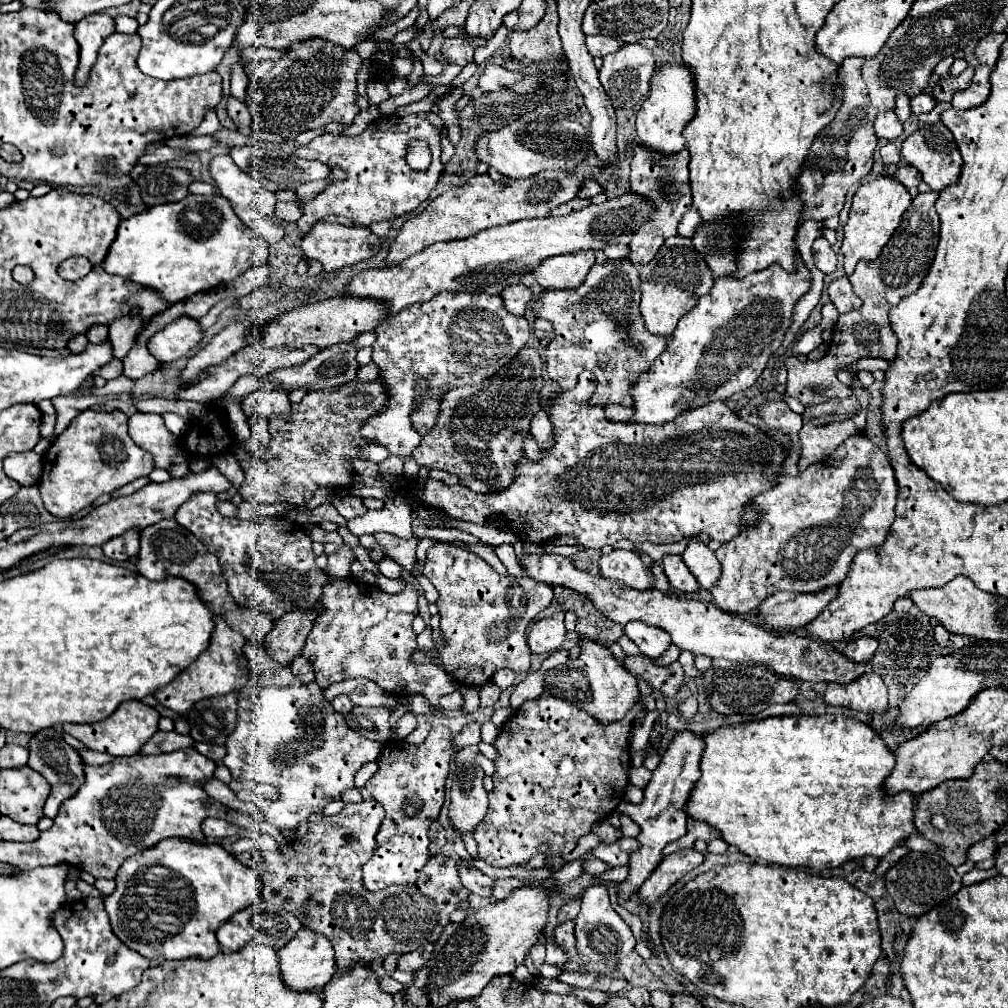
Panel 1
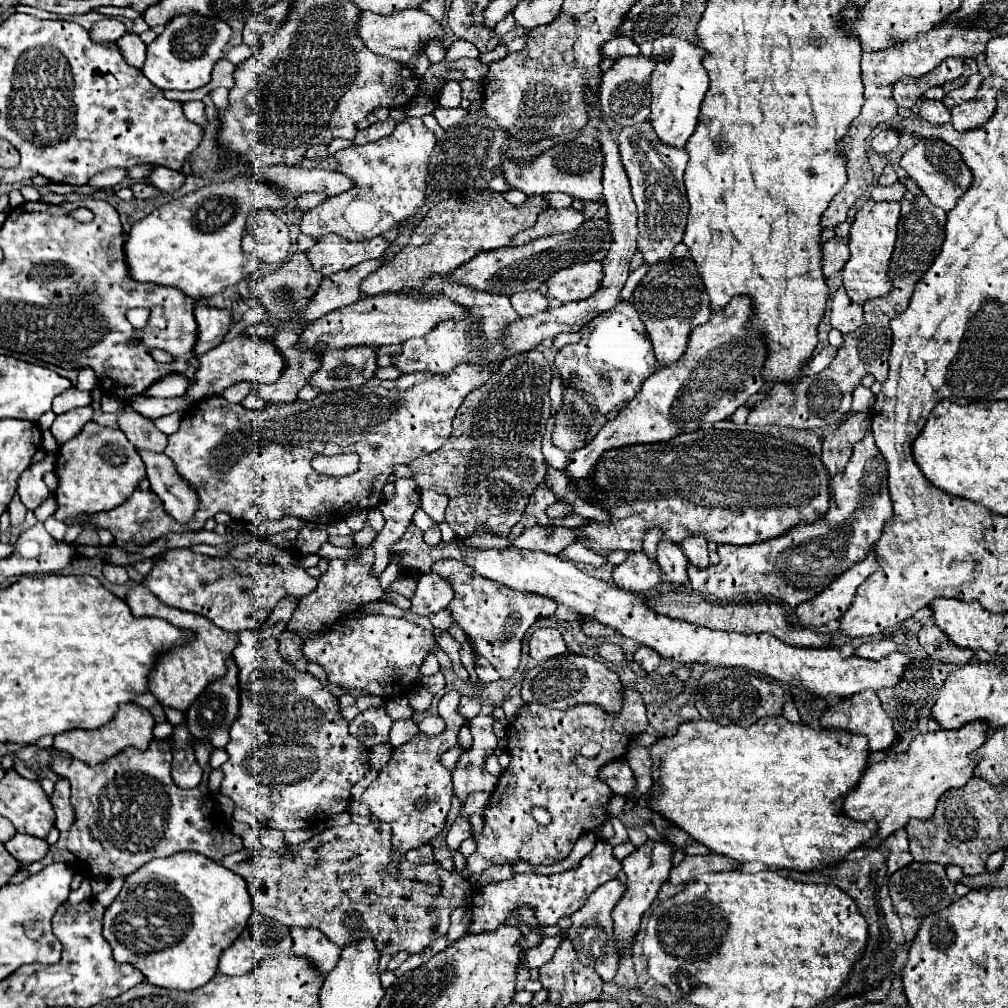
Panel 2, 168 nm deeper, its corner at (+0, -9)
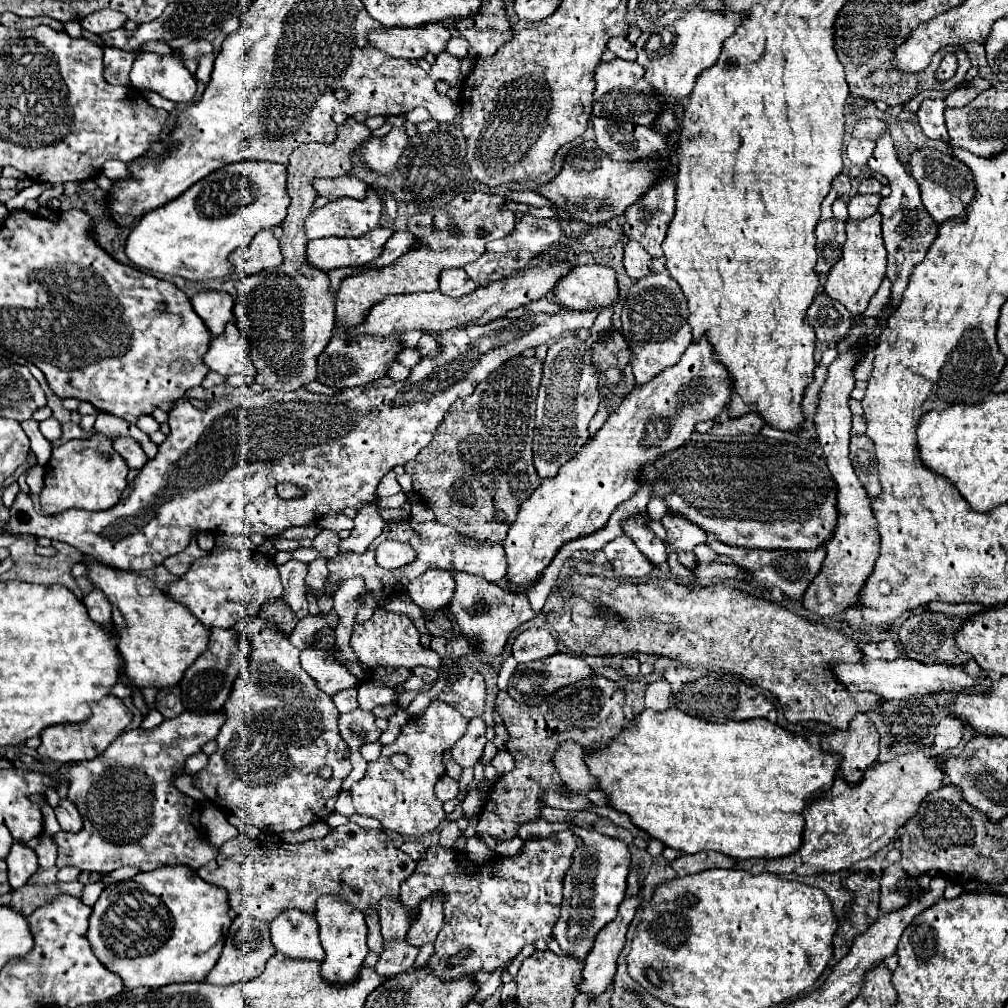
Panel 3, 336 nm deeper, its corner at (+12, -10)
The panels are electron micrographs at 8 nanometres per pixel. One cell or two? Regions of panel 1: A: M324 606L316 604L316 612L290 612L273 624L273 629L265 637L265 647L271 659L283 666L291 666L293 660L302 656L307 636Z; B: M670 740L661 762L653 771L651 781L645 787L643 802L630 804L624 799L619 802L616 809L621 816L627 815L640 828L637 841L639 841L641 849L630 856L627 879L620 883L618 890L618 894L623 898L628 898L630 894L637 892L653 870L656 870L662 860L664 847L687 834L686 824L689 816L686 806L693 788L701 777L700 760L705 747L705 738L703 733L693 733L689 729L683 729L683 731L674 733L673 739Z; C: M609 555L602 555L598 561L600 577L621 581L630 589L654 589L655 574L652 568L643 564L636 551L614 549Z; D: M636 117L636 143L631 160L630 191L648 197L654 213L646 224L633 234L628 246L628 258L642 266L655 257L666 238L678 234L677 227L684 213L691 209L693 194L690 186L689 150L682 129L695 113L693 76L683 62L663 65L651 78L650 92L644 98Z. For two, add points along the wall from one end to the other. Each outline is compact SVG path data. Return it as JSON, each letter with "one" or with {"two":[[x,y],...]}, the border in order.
{"A":"one","B":"one","C":"one","D":{"two":[[636,142],[642,144],[655,154],[664,156],[671,155],[680,148],[685,148]]}}

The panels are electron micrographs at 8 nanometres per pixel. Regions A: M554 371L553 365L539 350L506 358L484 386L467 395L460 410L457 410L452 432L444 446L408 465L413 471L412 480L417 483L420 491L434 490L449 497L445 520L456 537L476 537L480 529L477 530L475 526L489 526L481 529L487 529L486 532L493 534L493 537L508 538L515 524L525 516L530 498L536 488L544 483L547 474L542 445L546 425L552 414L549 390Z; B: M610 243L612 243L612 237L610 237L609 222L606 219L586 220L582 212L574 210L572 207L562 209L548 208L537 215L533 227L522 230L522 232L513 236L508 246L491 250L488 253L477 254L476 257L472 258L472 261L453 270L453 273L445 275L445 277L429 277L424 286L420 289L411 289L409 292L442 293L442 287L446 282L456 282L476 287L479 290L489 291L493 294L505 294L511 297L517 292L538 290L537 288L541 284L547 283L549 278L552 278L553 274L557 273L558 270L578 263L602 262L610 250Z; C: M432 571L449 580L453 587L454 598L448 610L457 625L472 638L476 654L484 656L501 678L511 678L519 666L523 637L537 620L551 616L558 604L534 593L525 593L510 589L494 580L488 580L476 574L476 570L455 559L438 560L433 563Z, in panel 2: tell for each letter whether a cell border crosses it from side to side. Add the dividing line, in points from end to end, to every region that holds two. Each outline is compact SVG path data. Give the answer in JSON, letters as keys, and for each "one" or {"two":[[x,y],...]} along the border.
{"A":"one","B":{"two":[[585,221],[572,231],[539,237],[518,246],[508,246]]},"C":"one"}

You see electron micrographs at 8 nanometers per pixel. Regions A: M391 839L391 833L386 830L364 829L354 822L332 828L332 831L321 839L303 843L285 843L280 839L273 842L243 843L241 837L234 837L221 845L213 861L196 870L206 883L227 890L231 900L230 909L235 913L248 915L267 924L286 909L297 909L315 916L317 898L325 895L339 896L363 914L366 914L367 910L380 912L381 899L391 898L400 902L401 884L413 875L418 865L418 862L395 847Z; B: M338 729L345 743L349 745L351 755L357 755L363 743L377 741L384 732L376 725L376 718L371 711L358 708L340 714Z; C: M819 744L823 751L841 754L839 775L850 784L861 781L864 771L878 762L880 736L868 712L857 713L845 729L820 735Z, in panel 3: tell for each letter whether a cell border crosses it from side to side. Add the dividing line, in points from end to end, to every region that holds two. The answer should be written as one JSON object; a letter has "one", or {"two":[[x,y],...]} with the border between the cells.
{"A":"one","B":"one","C":"one"}

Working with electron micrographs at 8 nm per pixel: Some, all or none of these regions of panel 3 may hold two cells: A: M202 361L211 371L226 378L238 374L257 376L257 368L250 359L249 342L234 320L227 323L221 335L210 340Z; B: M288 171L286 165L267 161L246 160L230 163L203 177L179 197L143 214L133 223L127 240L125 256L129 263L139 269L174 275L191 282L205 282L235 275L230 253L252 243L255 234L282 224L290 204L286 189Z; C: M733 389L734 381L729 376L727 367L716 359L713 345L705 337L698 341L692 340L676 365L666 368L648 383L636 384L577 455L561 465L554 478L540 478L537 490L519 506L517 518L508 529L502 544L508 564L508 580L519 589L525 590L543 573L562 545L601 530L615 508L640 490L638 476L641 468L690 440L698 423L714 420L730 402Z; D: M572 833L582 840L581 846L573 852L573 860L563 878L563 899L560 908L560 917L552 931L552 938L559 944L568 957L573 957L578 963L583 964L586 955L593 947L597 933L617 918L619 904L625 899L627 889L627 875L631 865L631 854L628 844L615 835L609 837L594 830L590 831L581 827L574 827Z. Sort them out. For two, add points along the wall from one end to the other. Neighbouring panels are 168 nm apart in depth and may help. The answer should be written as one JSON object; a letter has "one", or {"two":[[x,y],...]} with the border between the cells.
{"A":"one","B":"one","C":"one","D":"one"}

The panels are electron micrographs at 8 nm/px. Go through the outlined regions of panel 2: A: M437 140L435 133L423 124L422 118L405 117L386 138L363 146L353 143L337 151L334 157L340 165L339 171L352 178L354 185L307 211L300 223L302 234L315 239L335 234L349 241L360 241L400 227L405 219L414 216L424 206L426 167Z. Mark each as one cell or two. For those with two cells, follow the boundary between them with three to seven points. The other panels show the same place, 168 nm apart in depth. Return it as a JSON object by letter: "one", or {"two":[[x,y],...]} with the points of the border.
{"A":"one"}

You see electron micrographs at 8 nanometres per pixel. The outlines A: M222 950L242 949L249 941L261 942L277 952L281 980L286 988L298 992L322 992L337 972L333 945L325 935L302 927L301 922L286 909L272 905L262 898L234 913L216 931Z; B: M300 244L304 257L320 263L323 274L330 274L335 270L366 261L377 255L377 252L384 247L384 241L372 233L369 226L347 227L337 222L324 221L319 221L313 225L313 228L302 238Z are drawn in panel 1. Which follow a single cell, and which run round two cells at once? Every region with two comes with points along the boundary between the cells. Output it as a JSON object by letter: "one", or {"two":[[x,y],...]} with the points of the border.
{"A":{"two":[[301,925],[296,934],[276,951]]},"B":"one"}

